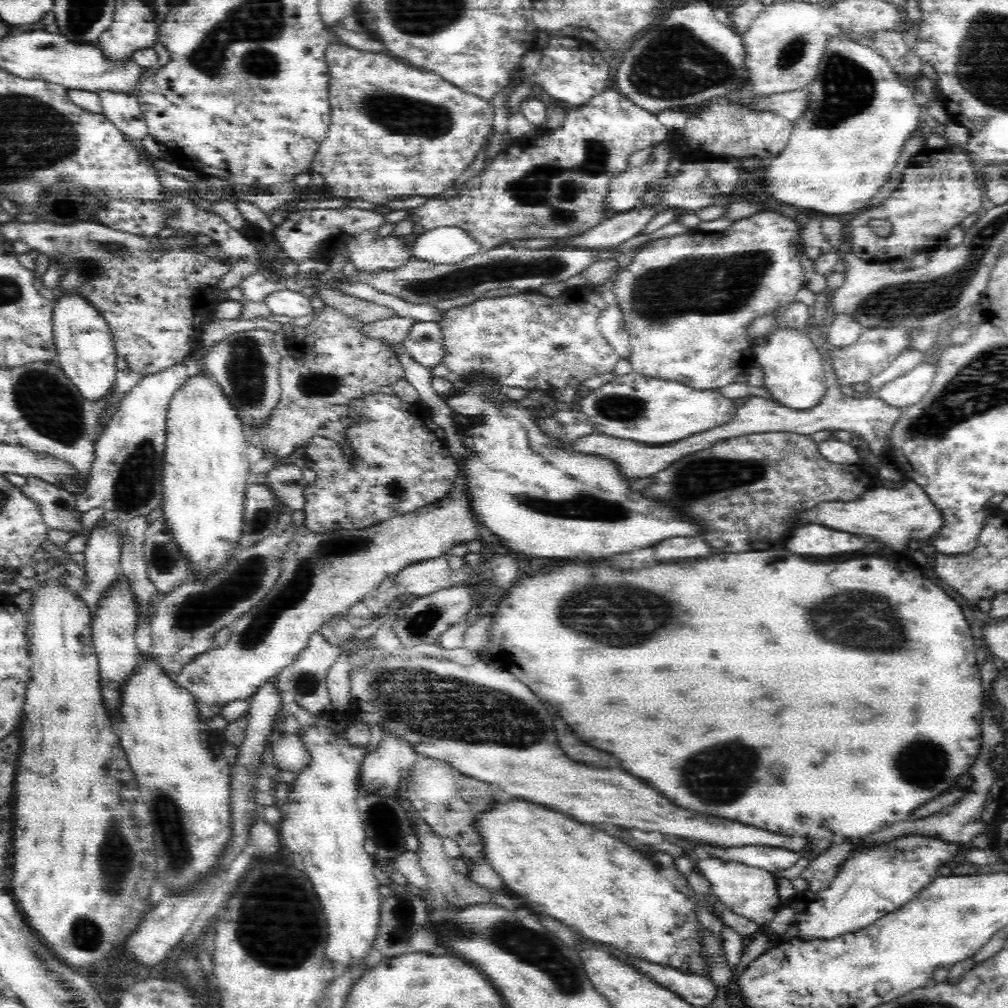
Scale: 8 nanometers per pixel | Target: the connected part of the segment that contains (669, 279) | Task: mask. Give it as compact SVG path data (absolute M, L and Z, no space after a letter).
M766 209L765 211L755 212L749 217L736 220L726 230L720 232L695 230L686 234L651 240L641 245L630 264L616 275L615 287L612 291L618 308L622 311L626 331L630 333L631 353L628 359L633 366L633 371L652 379L673 380L676 383L692 387L694 390L710 391L712 388L732 384L738 374L748 374L748 368L758 366L752 349L754 342L746 339L746 328L756 318L764 316L764 314L770 314L781 306L792 304L798 290L802 288L804 268L800 264L800 251L796 251L798 248L802 250L805 247L800 241L800 232L802 232L800 228L802 228L802 225L798 221L794 221L792 217Z

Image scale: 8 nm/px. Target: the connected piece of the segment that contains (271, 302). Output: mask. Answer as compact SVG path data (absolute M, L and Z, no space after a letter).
M285 288L269 295L264 303L266 303L273 314L296 318L311 314L311 299L309 292L294 292Z

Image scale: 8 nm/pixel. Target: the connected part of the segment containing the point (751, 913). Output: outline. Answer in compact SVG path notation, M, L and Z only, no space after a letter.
M703 856L696 864L696 871L708 879L714 894L721 898L721 902L732 912L753 920L760 928L770 924L782 906L778 897L777 878L773 872L765 868Z

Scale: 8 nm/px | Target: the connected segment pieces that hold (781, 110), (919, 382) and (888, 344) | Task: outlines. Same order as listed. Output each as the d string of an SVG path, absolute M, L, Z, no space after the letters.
M798 90L770 98L758 98L752 104L746 104L746 107L754 112L775 112L786 120L795 121L806 110L809 97L808 90Z
M918 363L918 366L912 370L884 383L874 396L885 403L903 409L905 406L919 403L924 398L931 386L931 378L934 374L934 363Z
M870 327L864 328L859 339L851 345L845 347L831 347L830 357L832 357L832 367L836 371L840 387L848 390L848 386L853 386L858 382L868 383L874 376L880 374L901 352L908 349L910 339L907 338L905 328L898 327Z

